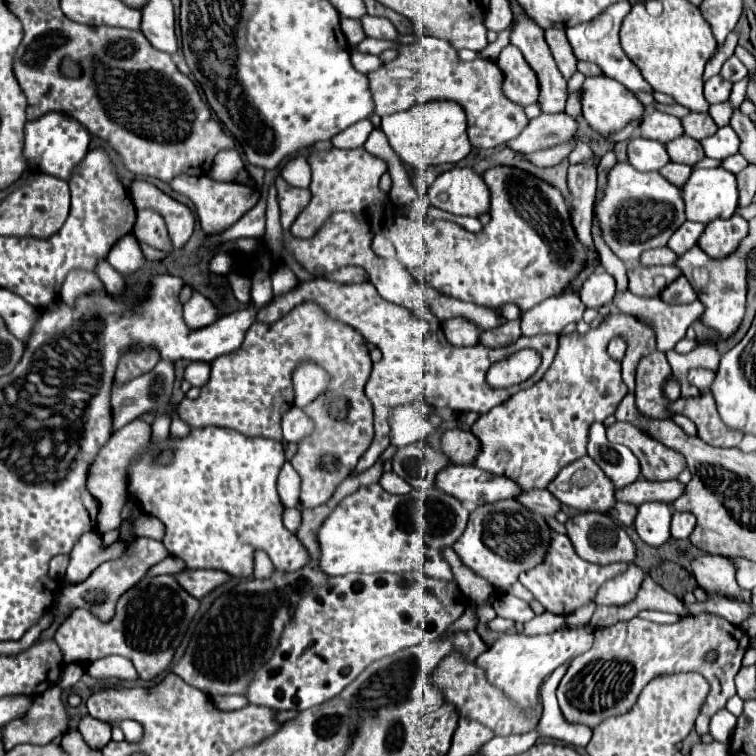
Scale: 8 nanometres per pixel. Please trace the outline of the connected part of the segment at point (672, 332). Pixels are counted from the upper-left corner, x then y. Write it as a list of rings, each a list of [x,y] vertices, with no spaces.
[[[616,292],[612,304],[630,316],[640,318],[656,330],[656,348],[660,352],[672,350],[684,336],[688,326],[702,314],[702,304],[698,300],[690,304],[666,304],[658,300],[640,300],[626,292]]]

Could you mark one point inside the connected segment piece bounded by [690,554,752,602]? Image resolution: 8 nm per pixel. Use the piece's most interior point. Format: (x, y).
(714, 573)

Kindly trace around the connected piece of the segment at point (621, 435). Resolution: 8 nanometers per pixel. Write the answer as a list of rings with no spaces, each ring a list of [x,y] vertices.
[[[614,422],[608,426],[606,438],[610,442],[620,442],[634,452],[640,462],[640,474],[646,480],[674,480],[686,468],[680,452],[662,446],[628,422]]]

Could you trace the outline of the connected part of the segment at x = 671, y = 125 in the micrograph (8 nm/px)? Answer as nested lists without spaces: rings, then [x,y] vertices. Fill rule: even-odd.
[[[650,112],[644,116],[642,124],[640,124],[640,136],[650,138],[650,140],[658,140],[662,144],[682,136],[682,124],[676,116],[670,114],[662,114],[662,112]]]

